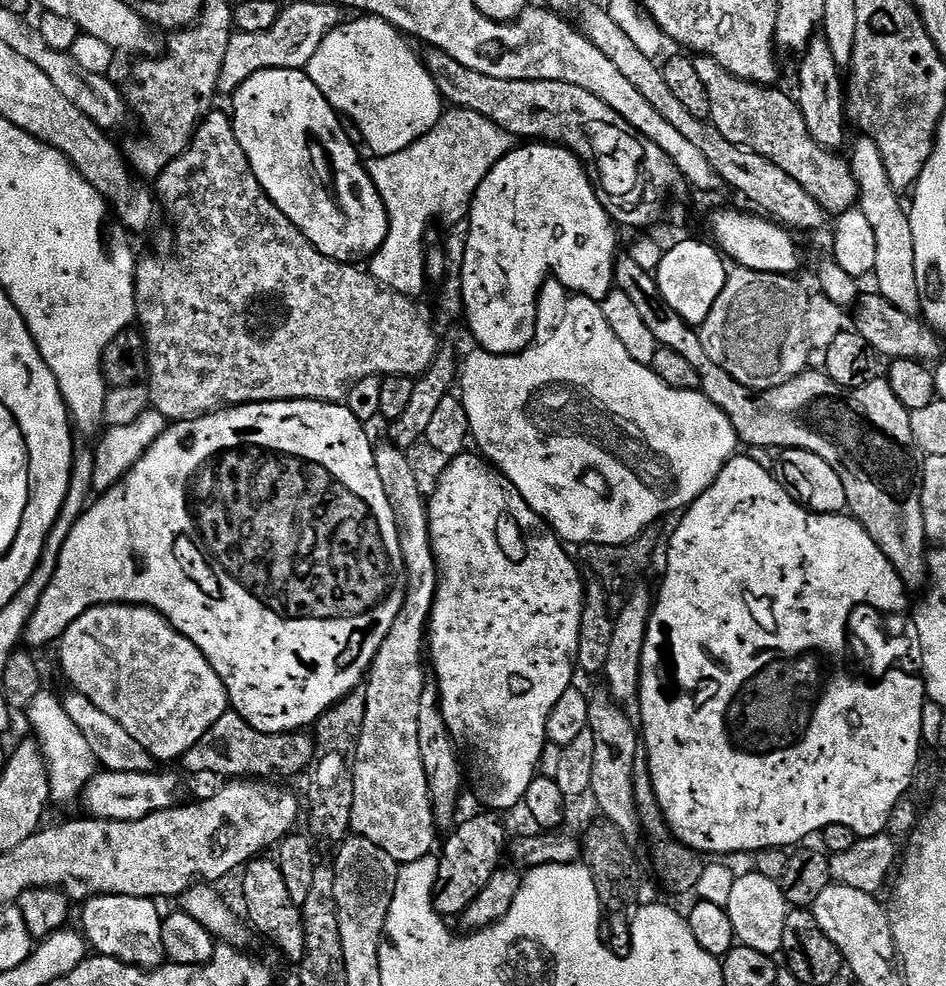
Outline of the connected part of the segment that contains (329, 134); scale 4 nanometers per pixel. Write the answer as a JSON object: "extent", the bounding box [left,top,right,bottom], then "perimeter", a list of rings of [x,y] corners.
{"extent":[230,68,388,264],"perimeter":[[[298,68],[262,70],[258,74],[246,78],[246,82],[242,82],[242,86],[231,93],[230,100],[232,100],[230,117],[233,132],[238,138],[238,146],[242,146],[242,150],[246,150],[246,158],[254,170],[254,178],[258,178],[262,190],[266,190],[266,194],[274,202],[274,206],[278,206],[278,210],[282,210],[282,214],[286,214],[286,218],[290,218],[290,222],[294,222],[294,226],[323,256],[328,256],[332,260],[339,260],[342,264],[362,262],[360,260],[367,261],[373,256],[382,246],[382,242],[386,242],[388,211],[370,178],[365,161],[363,159],[360,161],[360,156],[356,153],[351,138],[348,137],[349,129],[346,127],[345,121],[339,112],[332,109],[330,102],[326,102],[322,90],[318,90],[318,86],[314,86],[314,82],[308,76],[307,71]]]}

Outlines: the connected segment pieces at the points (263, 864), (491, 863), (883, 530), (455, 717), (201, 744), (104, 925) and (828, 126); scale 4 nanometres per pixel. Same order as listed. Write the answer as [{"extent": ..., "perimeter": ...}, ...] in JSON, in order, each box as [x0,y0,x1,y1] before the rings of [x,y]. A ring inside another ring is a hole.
[{"extent":[240,858,306,962],"perimeter":[[[270,858],[249,860],[242,869],[244,877],[240,880],[240,892],[244,895],[244,912],[247,923],[257,928],[292,962],[298,962],[306,954],[306,930],[302,908],[290,898],[282,870],[277,861]]]},{"extent":[432,815,506,918],"perimeter":[[[487,815],[472,816],[465,824],[457,823],[451,829],[452,837],[444,844],[444,856],[439,857],[438,878],[432,891],[432,901],[439,916],[453,918],[463,914],[470,902],[482,894],[482,886],[486,886],[501,867],[500,855],[506,852],[504,828],[496,821],[499,819],[495,815]]]},{"extent":[614,254,930,594],"perimeter":[[[631,254],[617,255],[614,284],[619,292],[627,294],[634,301],[634,306],[646,321],[650,334],[654,334],[657,345],[682,354],[682,358],[688,359],[690,366],[698,370],[699,391],[706,398],[710,398],[710,402],[714,402],[726,414],[726,418],[730,418],[737,437],[743,443],[745,440],[752,448],[776,448],[775,450],[801,448],[810,454],[818,454],[822,462],[830,462],[838,478],[842,478],[842,486],[846,486],[847,511],[863,524],[866,534],[870,534],[870,538],[878,542],[882,554],[886,554],[894,570],[898,570],[905,588],[912,594],[920,594],[927,589],[930,541],[922,514],[925,457],[918,442],[914,442],[912,413],[906,410],[906,406],[902,406],[902,402],[898,402],[898,398],[894,398],[894,390],[890,390],[887,379],[870,382],[865,388],[845,390],[837,386],[823,371],[806,370],[774,390],[755,392],[742,386],[742,382],[730,378],[730,374],[726,374],[726,370],[722,370],[722,366],[718,366],[714,358],[706,354],[706,346],[702,346],[699,331],[685,322],[682,314],[668,308],[655,275],[642,270],[642,266],[634,262]]]},{"extent":[426,450,585,813],"perimeter":[[[465,450],[447,461],[444,473],[436,484],[432,496],[427,501],[428,533],[432,539],[432,549],[436,555],[436,571],[439,580],[436,586],[436,597],[432,606],[432,614],[428,621],[426,644],[430,649],[430,668],[436,671],[434,683],[440,689],[440,709],[446,718],[446,726],[450,730],[457,745],[472,751],[472,760],[480,767],[480,792],[488,799],[493,813],[508,812],[511,808],[520,808],[526,790],[530,790],[530,782],[538,775],[536,767],[544,756],[544,746],[549,743],[547,736],[547,718],[554,710],[555,704],[568,688],[573,687],[572,671],[577,671],[576,655],[578,654],[578,634],[584,609],[585,577],[580,577],[581,569],[577,561],[568,557],[569,549],[565,547],[559,536],[548,527],[542,519],[518,494],[518,490],[503,474],[496,471],[483,456]]]},{"extent":[182,710,318,782],"perimeter":[[[229,710],[218,718],[218,722],[214,722],[214,726],[210,726],[210,730],[206,730],[206,734],[202,734],[202,738],[198,738],[196,745],[182,757],[182,764],[192,772],[205,772],[208,776],[288,782],[284,780],[306,771],[315,756],[318,756],[316,742],[307,731],[266,734],[262,730],[254,730],[246,718]]]},{"extent":[80,896,166,970],"perimeter":[[[94,896],[85,901],[83,901],[82,908],[84,908],[84,913],[81,914],[80,920],[84,923],[84,928],[82,927],[82,935],[90,945],[91,951],[93,953],[99,954],[101,956],[112,956],[116,960],[121,960],[123,964],[135,964],[141,968],[147,968],[149,970],[153,968],[161,967],[165,963],[166,957],[164,954],[164,947],[162,946],[162,926],[164,925],[164,916],[162,912],[156,909],[157,901],[155,899],[146,896]]]},{"extent":[798,38,846,150],"perimeter":[[[813,38],[799,60],[798,103],[802,118],[806,118],[806,130],[810,130],[810,138],[814,138],[814,142],[829,150],[838,150],[844,142],[844,120],[846,124],[846,84],[842,79],[842,69],[834,62],[830,42],[825,38]]]}]

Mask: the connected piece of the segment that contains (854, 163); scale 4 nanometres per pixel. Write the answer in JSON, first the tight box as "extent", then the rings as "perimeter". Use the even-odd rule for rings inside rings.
{"extent":[850,135,921,316],"perimeter":[[[861,135],[860,141],[852,148],[850,163],[856,185],[860,191],[858,207],[866,214],[870,226],[874,226],[874,240],[878,245],[874,261],[875,291],[886,298],[898,310],[911,316],[921,311],[918,290],[918,270],[914,270],[914,230],[910,230],[909,209],[902,201],[901,193],[894,190],[890,174],[886,174],[886,162],[882,162],[882,150],[870,137]]]}

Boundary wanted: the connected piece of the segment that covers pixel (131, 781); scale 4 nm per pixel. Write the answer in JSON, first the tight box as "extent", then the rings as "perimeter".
{"extent":[82,771,180,820],"perimeter":[[[97,771],[82,793],[84,808],[88,811],[85,813],[98,820],[137,820],[173,807],[180,792],[180,780],[172,772],[158,772]]]}

